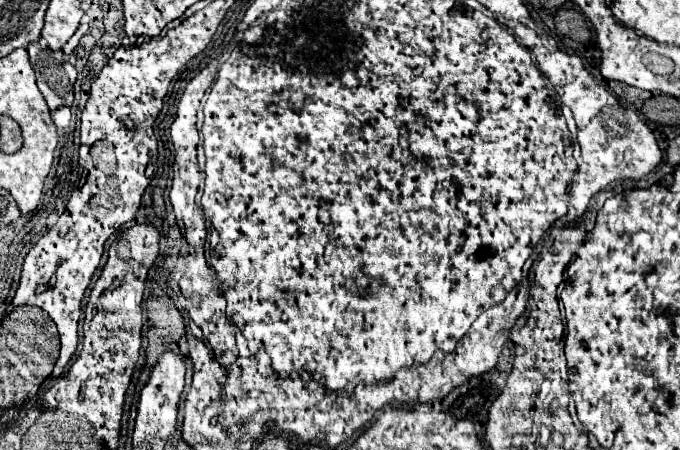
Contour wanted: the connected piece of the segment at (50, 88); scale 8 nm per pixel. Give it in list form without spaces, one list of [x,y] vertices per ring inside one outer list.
[[[40,43],[28,45],[26,51],[36,71],[36,83],[50,111],[56,111],[64,105],[70,107],[74,99],[72,87],[76,81],[74,65],[62,61],[62,51],[46,51]]]

